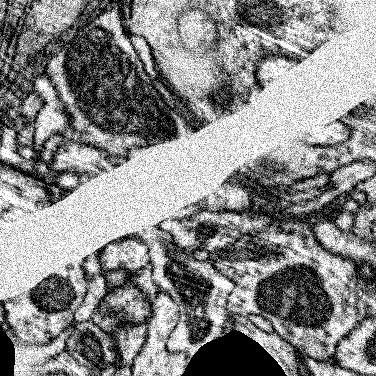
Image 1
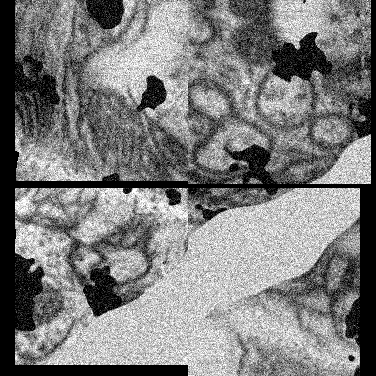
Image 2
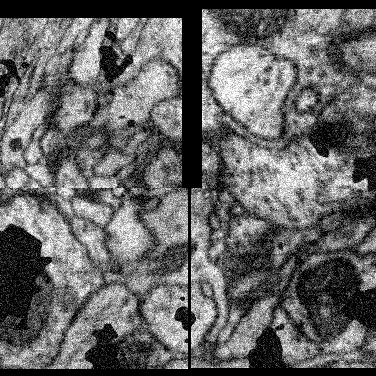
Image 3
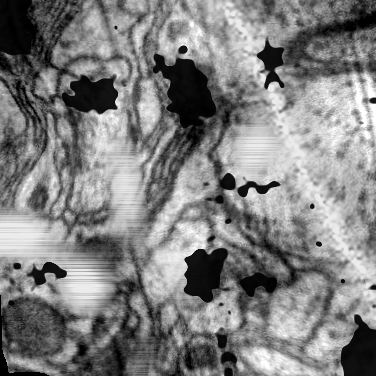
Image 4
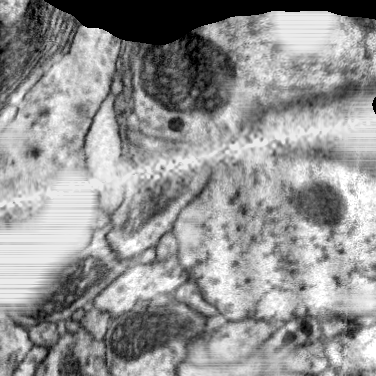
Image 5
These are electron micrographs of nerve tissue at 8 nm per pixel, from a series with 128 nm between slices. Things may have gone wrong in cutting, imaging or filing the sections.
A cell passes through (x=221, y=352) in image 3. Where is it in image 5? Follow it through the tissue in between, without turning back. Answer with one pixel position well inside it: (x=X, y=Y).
(x=239, y=339)

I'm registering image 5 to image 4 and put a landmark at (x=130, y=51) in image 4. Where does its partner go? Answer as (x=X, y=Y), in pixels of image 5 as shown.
(x=87, y=109)

